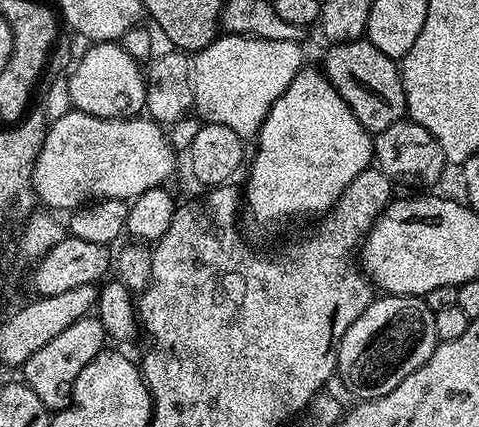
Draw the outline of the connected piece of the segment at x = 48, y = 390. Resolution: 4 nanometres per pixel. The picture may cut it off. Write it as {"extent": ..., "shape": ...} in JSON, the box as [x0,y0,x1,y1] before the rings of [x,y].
{"extent":[21,314,107,411],"shape":[[[97,314],[85,315],[84,318],[68,325],[64,333],[52,337],[52,341],[44,345],[44,349],[36,349],[36,353],[32,353],[32,357],[28,357],[28,361],[22,364],[21,378],[32,389],[32,393],[36,393],[40,401],[44,401],[47,411],[61,411],[70,403],[70,394],[74,391],[76,377],[80,377],[80,369],[84,369],[84,365],[88,365],[92,357],[102,352],[107,343],[106,330]]]}

